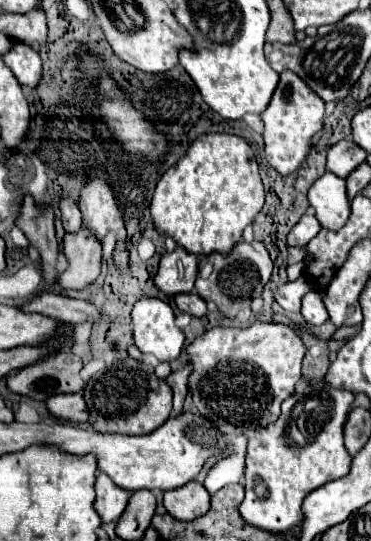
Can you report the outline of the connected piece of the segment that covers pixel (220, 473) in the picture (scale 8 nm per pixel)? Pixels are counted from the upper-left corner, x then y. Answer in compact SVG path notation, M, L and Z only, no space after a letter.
M246 437L234 439L234 453L228 459L218 461L210 469L210 473L204 481L204 487L210 495L216 493L218 489L222 489L224 485L238 483L240 475L244 473L244 453L246 453Z

